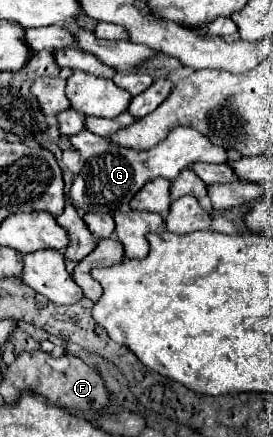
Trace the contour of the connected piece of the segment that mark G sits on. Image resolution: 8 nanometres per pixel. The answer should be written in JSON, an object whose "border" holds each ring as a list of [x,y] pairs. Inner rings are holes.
{"border":[[[175,127],[169,137],[159,143],[159,147],[147,151],[135,151],[125,147],[115,147],[107,137],[95,135],[91,131],[81,131],[79,135],[69,137],[71,145],[81,153],[83,171],[73,179],[69,201],[79,209],[81,215],[95,211],[95,213],[109,213],[115,215],[117,211],[127,211],[129,201],[135,193],[151,179],[163,177],[175,181],[177,175],[191,167],[193,163],[225,163],[227,151],[213,145],[205,135],[191,127]]]}

